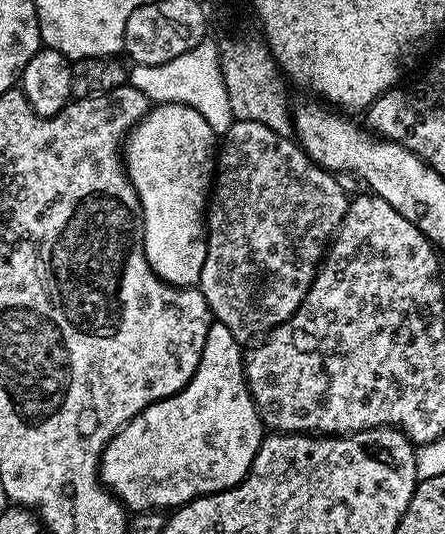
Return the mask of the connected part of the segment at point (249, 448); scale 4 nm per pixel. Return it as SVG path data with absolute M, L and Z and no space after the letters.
M214 320L207 331L199 367L191 380L175 395L151 403L109 440L101 453L102 485L129 511L169 511L196 497L222 493L249 476L249 468L261 446L263 422L257 414L249 386L245 383L243 345L229 328Z

